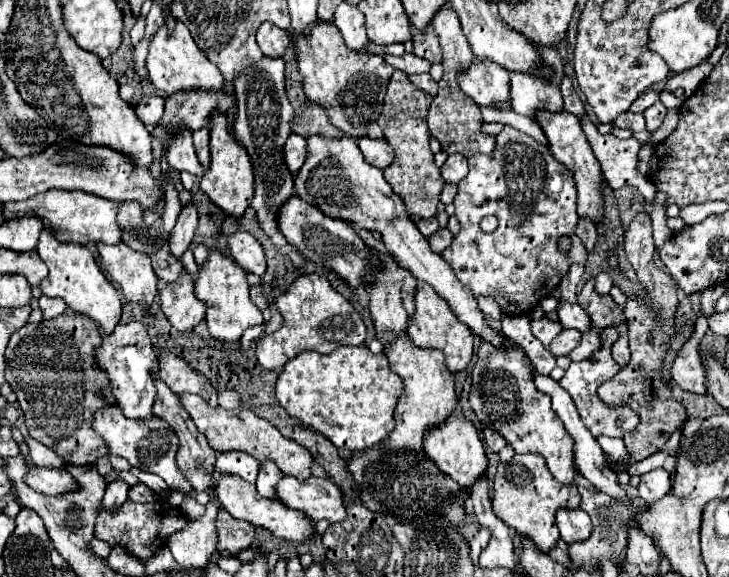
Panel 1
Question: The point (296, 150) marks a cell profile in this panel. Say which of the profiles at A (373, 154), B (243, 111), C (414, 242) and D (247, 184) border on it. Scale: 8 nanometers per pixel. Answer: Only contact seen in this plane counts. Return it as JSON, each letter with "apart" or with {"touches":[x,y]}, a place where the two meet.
{"A":"apart","B":{"touches":[283,155]},"C":{"touches":[305,158]},"D":"apart"}

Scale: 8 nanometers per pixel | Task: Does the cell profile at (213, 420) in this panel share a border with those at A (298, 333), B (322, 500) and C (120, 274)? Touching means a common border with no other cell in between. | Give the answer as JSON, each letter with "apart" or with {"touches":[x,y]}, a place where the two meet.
{"A":"apart","B":{"touches":[296,477]},"C":"apart"}

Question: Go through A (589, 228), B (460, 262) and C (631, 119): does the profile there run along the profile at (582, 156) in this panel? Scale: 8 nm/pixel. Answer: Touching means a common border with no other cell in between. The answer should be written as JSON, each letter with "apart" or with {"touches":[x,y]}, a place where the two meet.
{"A":{"touches":[589,219]},"B":{"touches":[571,173]},"C":"apart"}

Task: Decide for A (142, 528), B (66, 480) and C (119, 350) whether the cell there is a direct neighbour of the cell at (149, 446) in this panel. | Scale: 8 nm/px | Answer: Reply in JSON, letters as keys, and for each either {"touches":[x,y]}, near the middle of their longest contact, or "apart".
{"A":{"touches":[186,515]},"B":"apart","C":{"touches":[130,417]}}

